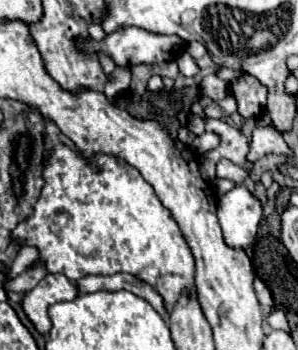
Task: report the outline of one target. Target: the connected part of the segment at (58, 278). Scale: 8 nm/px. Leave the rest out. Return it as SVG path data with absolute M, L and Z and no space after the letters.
M47 274L31 292L23 298L23 310L29 320L35 324L37 332L47 334L51 330L51 320L47 308L55 302L75 300L79 294L75 282L71 282L63 274Z

